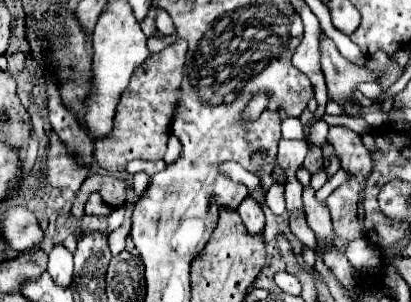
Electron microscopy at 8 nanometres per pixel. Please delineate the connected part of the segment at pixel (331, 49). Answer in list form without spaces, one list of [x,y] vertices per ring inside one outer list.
[[[321,34],[319,38],[321,68],[329,90],[329,100],[337,102],[347,116],[359,116],[361,108],[353,98],[359,82],[375,82],[375,74],[367,68],[359,68],[343,58],[334,42]]]

